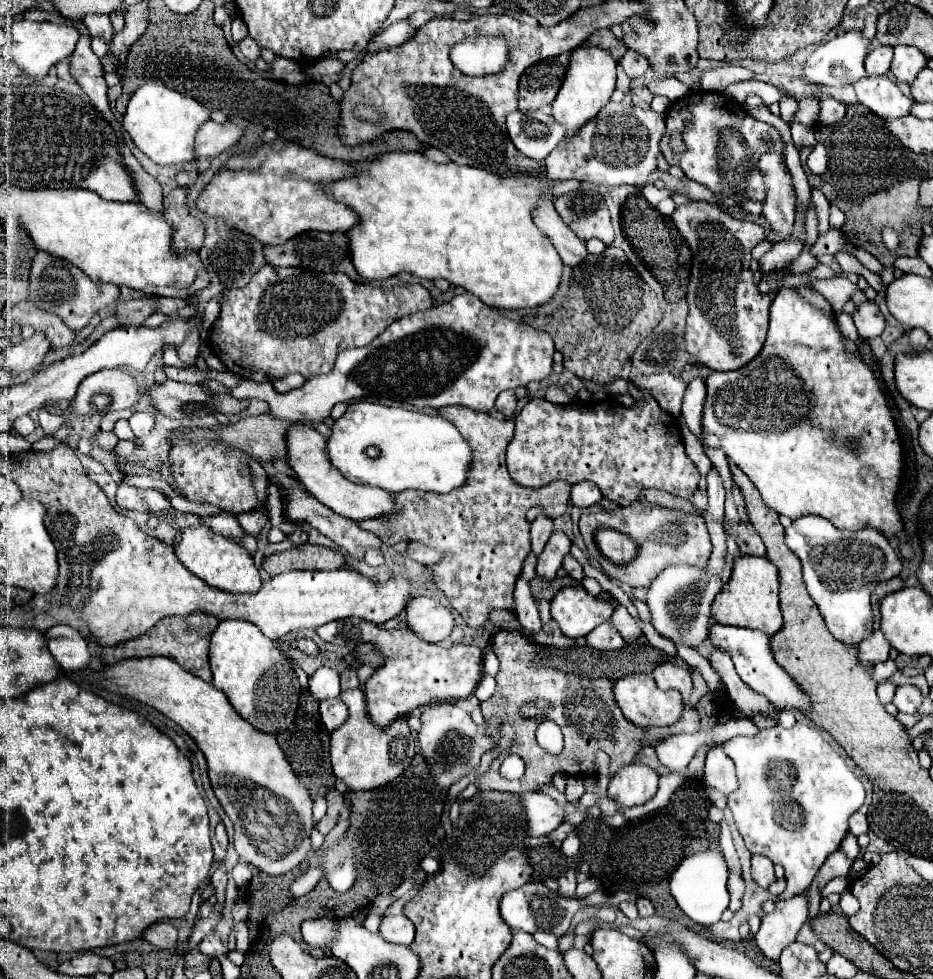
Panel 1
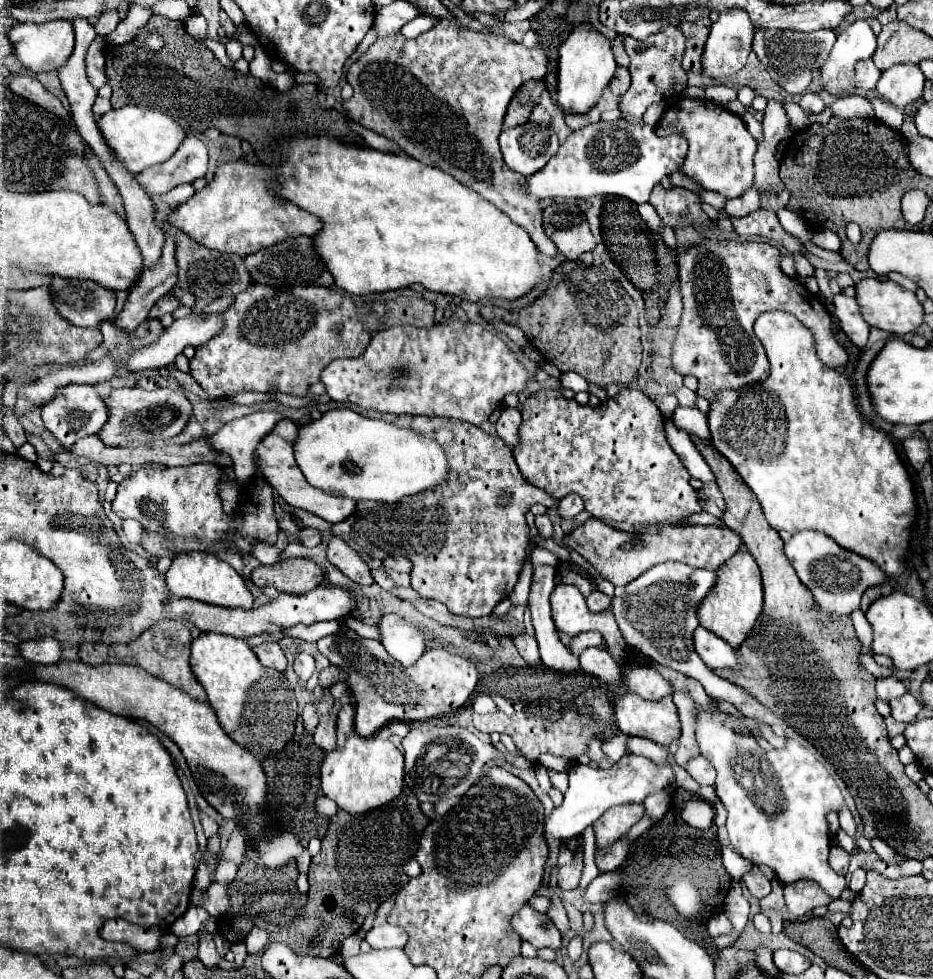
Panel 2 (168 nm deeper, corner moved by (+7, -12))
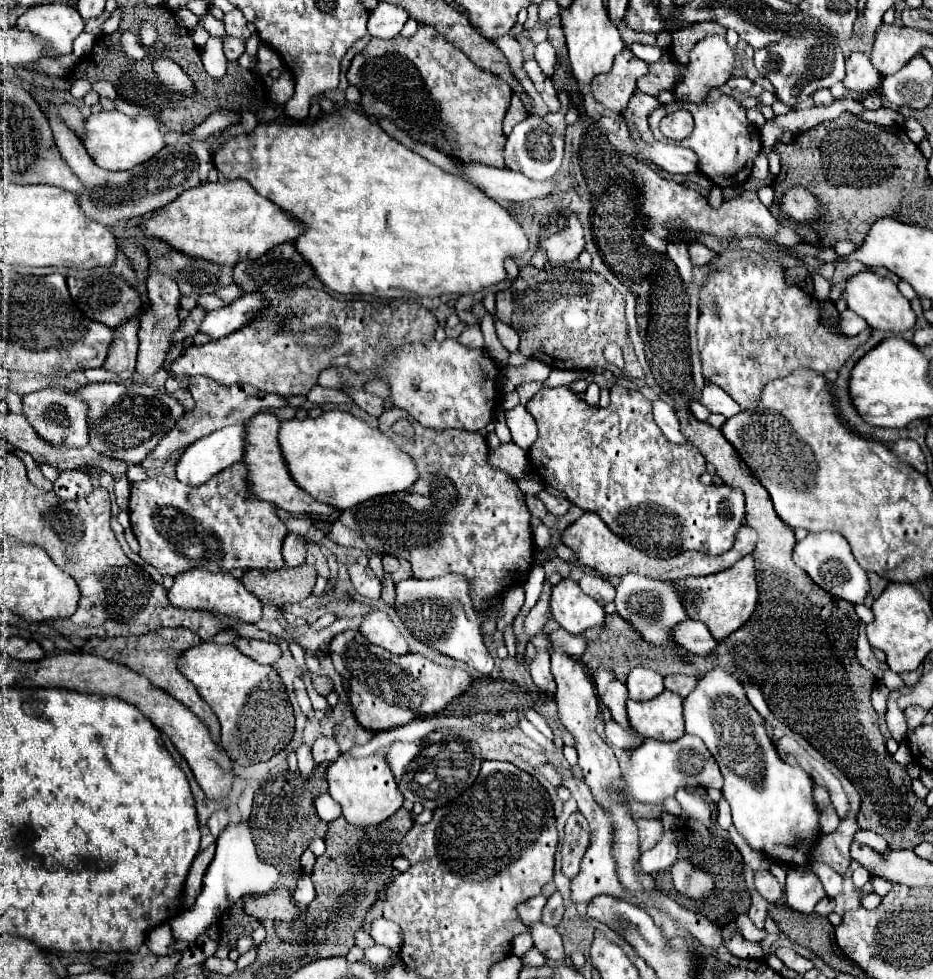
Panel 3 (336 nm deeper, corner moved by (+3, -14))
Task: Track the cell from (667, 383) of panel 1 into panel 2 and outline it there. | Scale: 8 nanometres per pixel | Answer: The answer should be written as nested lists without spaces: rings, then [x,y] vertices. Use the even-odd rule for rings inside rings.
[[[681,386],[681,388],[677,388],[675,392],[675,398],[677,398],[677,402],[679,402],[679,406],[695,406],[695,392],[691,392],[689,388],[685,388],[685,386]]]

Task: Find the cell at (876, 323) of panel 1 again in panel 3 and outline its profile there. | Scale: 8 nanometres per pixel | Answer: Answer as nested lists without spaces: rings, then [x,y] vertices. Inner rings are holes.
[[[843,310],[843,312],[839,314],[839,330],[841,330],[845,336],[857,336],[857,334],[863,332],[865,328],[869,328],[867,322],[865,322],[861,316],[857,316],[855,312]]]

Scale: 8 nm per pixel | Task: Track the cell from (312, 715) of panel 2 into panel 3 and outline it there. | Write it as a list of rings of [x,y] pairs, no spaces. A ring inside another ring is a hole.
[[[299,748],[297,750],[297,760],[299,760],[299,774],[301,778],[309,778],[311,770],[313,770],[313,758],[311,758],[311,748]]]

